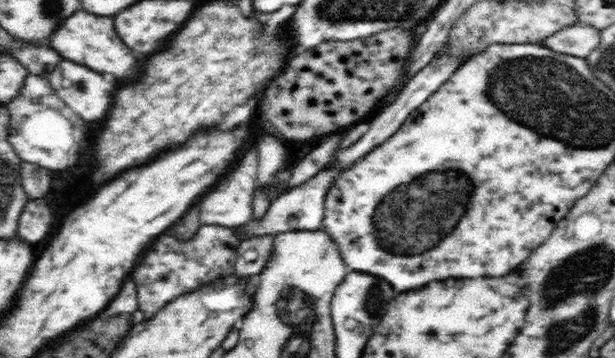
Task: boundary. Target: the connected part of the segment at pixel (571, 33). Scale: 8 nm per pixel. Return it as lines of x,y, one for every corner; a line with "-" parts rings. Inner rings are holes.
575,23
542,39
540,44
555,53
585,58
597,47
599,40
599,29

